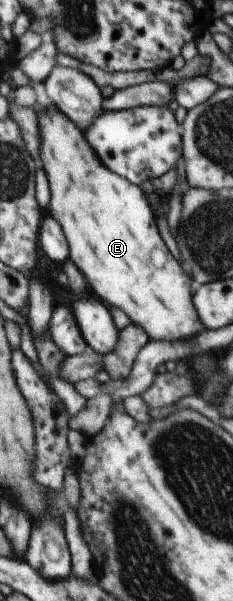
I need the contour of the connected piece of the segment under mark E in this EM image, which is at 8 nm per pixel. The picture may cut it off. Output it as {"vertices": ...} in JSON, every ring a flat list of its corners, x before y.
{"vertices":[[54,103,47,108,42,108,37,116,40,130,40,166,47,175,50,173,48,177,52,195,50,213,60,223,68,239,70,259,84,273,92,291,100,299,104,299,114,307,124,309,130,315,130,319,138,327,142,327,152,339,168,337,168,341,178,341,178,339,186,339,188,333,190,337,196,335,200,331,200,321,192,305,190,277,182,271,180,263,166,249,144,191,139,185,110,171,88,143,82,127,76,125]]}

